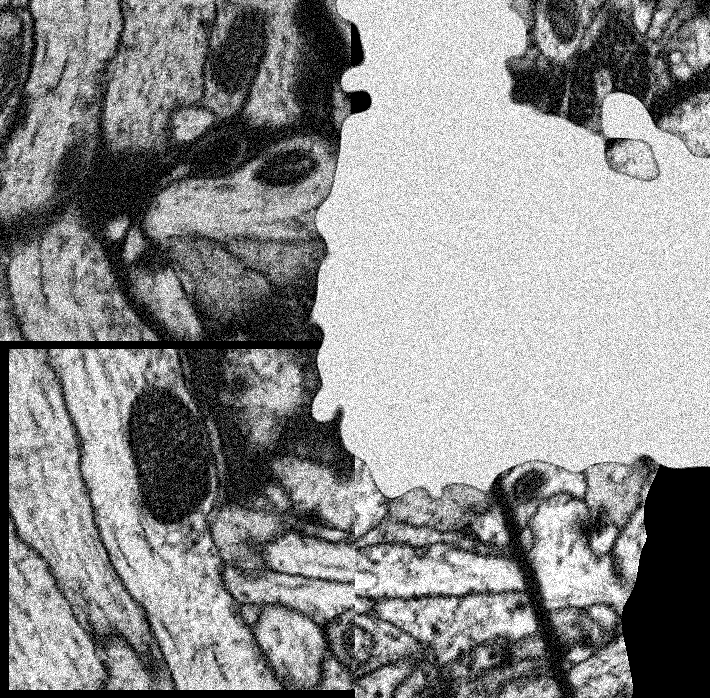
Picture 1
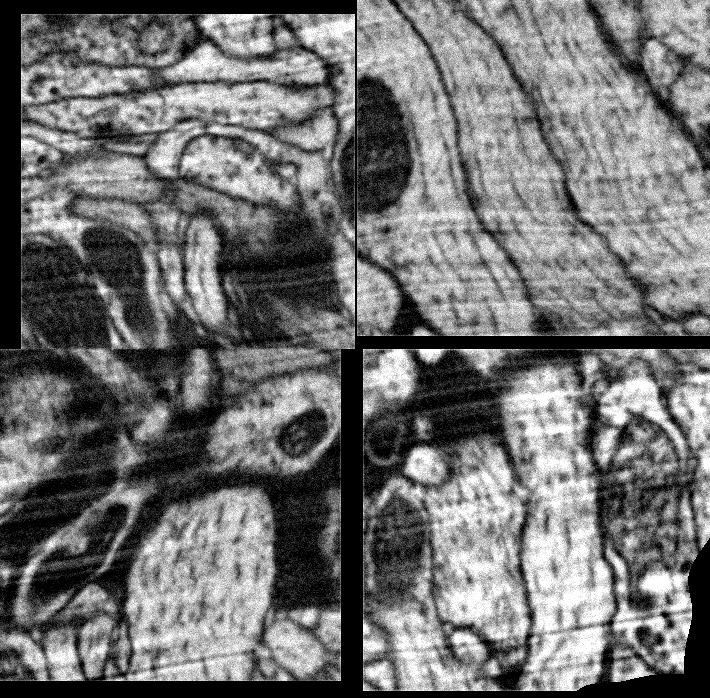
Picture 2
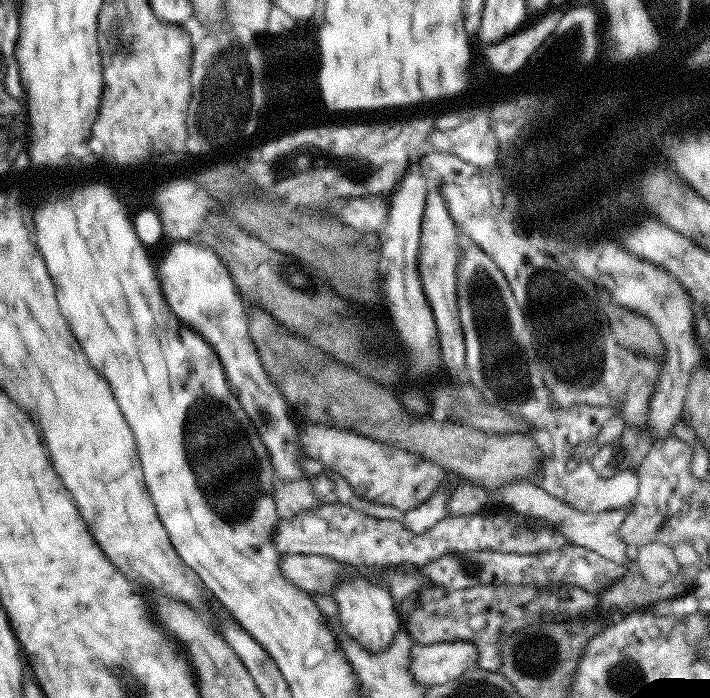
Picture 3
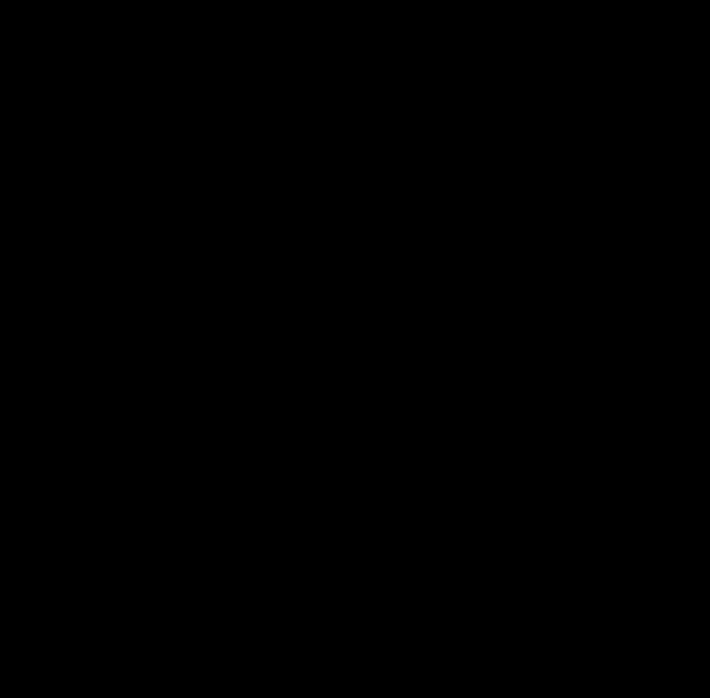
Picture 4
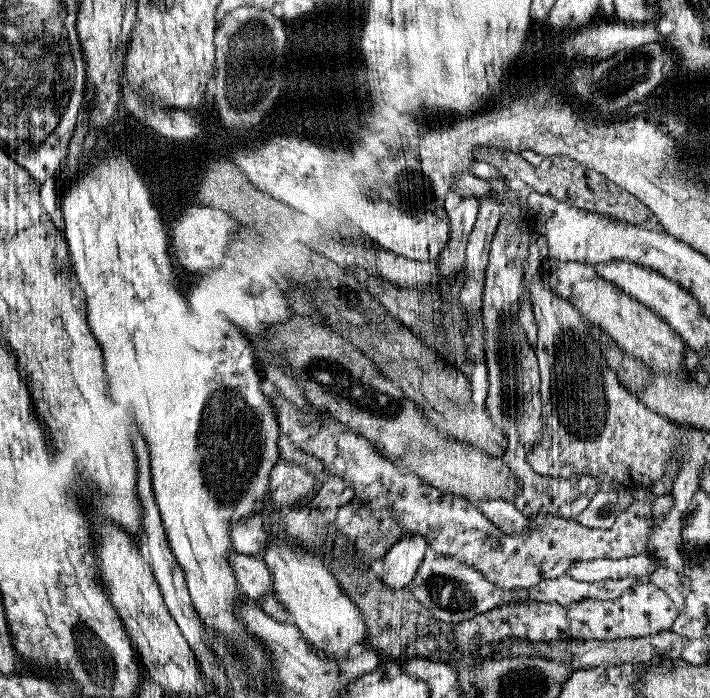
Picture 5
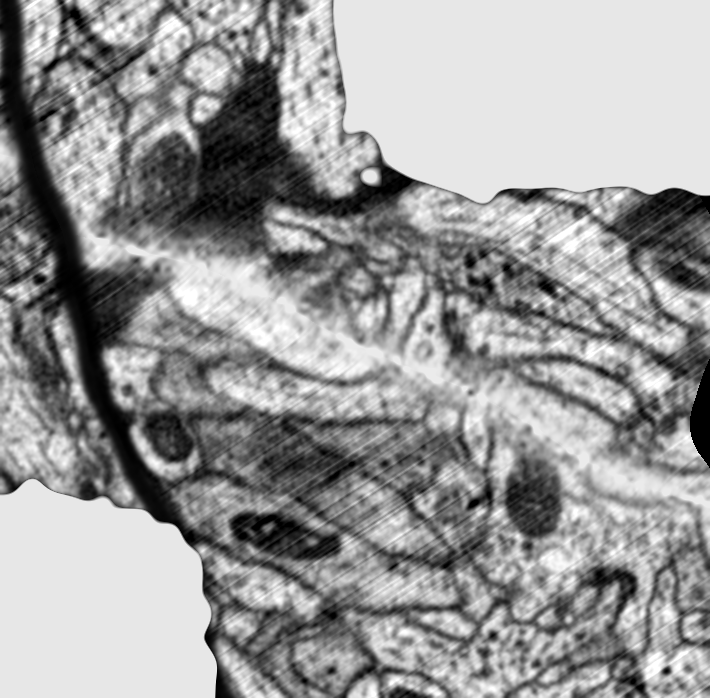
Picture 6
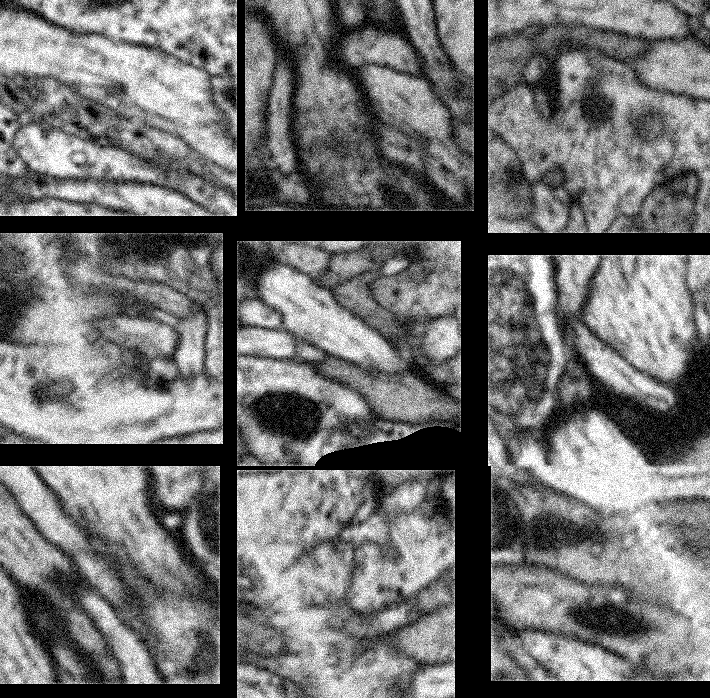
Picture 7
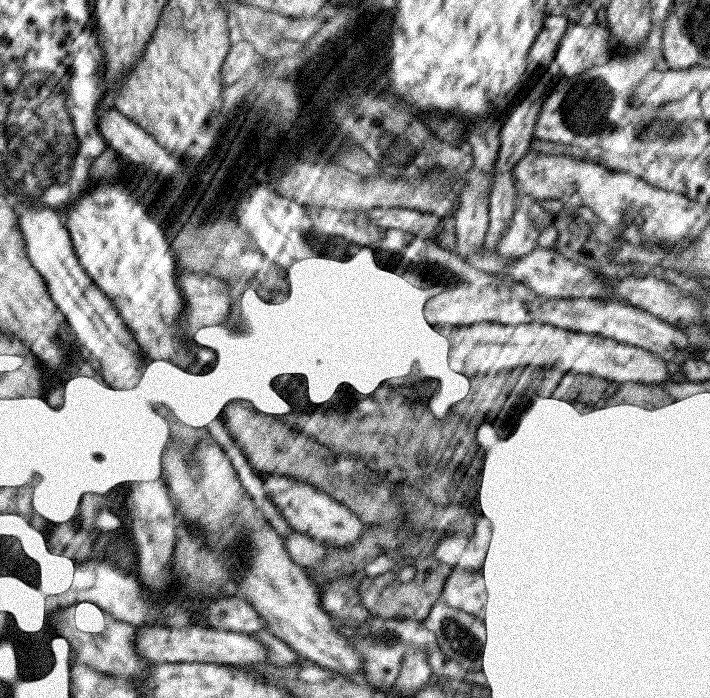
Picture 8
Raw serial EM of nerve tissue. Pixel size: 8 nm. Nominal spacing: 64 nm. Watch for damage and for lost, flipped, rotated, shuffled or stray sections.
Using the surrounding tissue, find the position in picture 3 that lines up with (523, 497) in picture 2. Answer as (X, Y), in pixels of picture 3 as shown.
(92, 141)

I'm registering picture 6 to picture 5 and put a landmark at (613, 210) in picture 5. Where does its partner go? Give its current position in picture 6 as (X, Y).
(540, 307)

